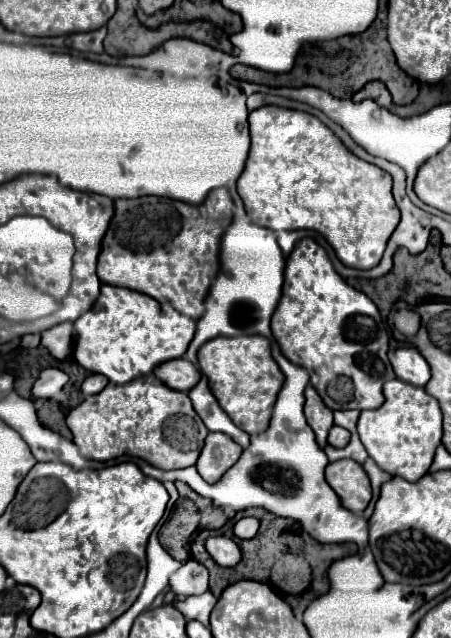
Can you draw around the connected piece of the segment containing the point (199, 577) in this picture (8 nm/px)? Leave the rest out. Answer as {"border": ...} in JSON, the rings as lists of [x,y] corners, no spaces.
{"border":[[[194,559],[182,563],[182,567],[170,577],[172,591],[166,595],[172,601],[172,595],[202,595],[208,591],[208,571]]]}

